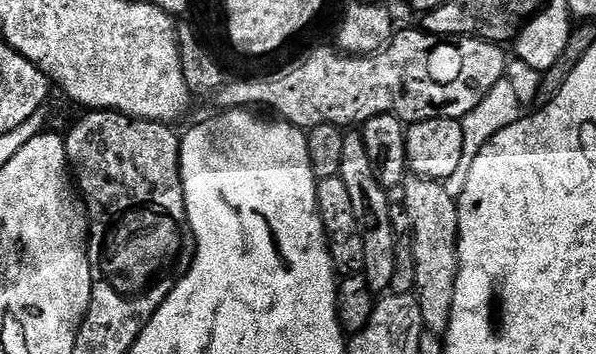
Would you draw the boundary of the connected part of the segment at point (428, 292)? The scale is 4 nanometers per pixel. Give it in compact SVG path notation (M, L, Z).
M417 177L407 178L400 188L400 194L403 195L403 199L400 199L401 206L405 207L408 213L410 235L414 238L414 264L416 265L416 281L414 286L416 288L416 298L420 305L420 313L422 314L422 326L425 330L433 332L434 335L445 336L450 324L450 318L452 317L452 301L456 293L456 277L458 276L458 200L448 197L445 186L439 180L420 179Z

